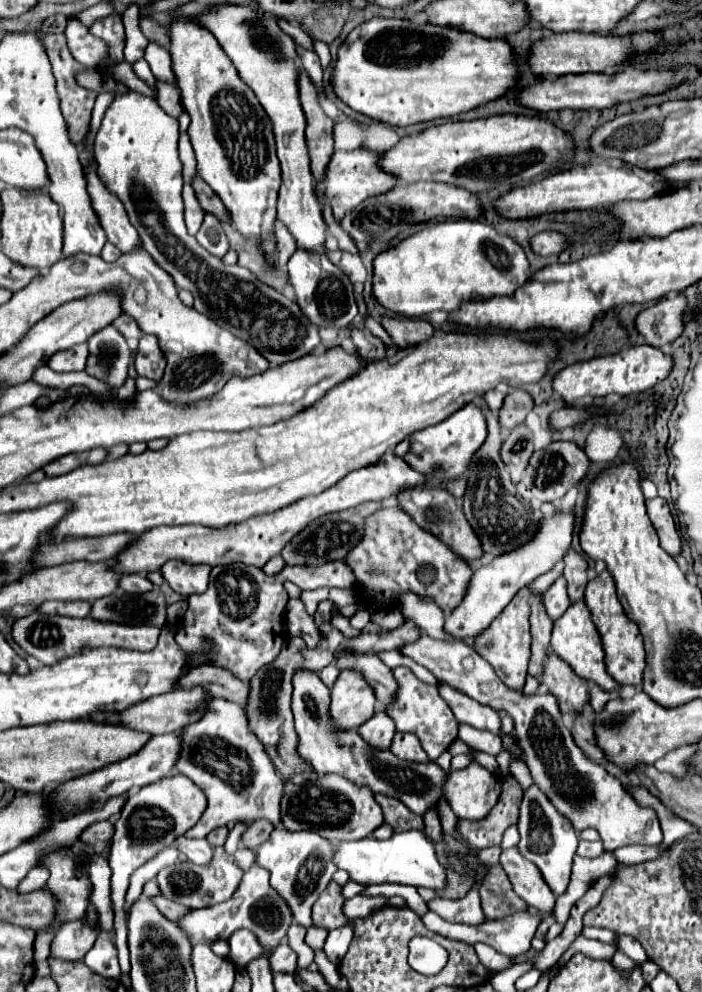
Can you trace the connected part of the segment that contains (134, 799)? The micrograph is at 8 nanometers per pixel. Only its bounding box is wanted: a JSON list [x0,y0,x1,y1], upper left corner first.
[108,767,206,974]

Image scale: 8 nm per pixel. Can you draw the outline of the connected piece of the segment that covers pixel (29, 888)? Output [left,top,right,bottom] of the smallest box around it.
[17,865,49,893]

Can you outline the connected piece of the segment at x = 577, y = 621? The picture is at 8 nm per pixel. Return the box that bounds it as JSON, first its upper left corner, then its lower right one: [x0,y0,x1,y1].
[552,599,618,691]

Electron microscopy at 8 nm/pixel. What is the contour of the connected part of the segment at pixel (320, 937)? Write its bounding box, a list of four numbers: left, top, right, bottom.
[306,925,328,949]

